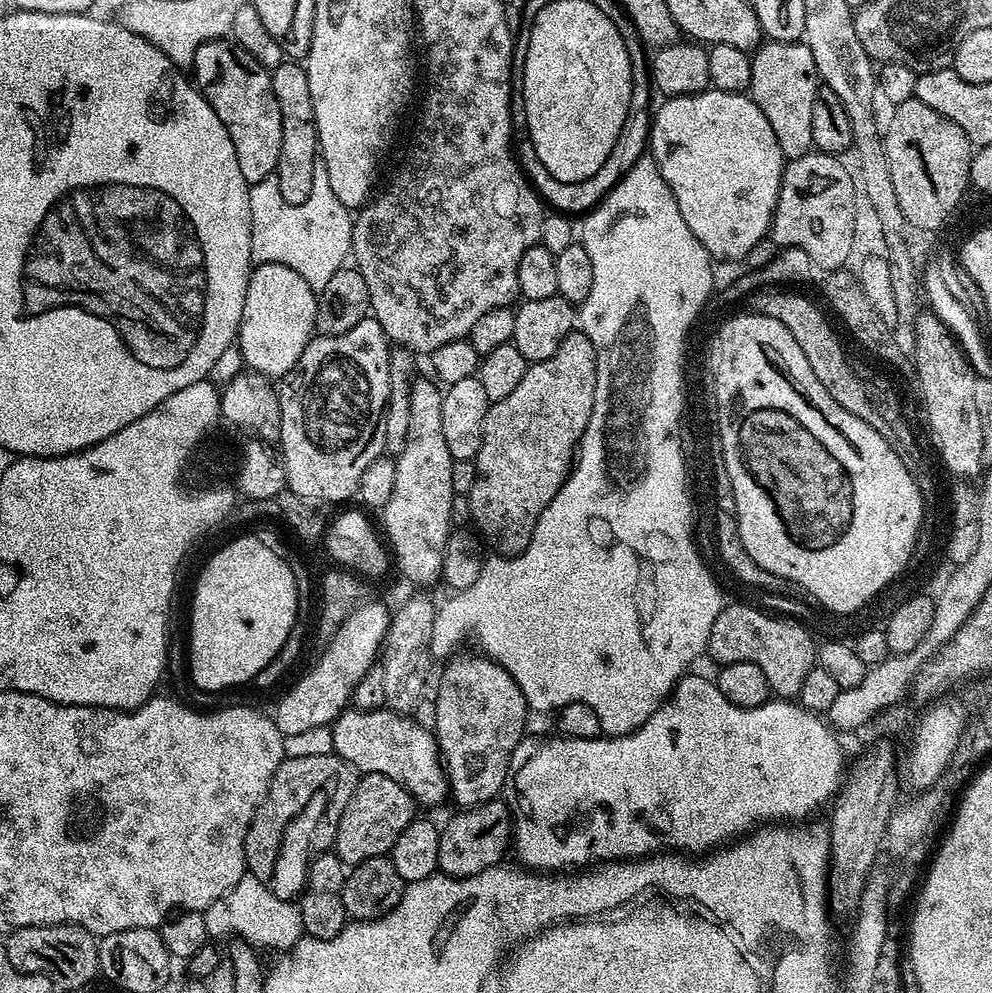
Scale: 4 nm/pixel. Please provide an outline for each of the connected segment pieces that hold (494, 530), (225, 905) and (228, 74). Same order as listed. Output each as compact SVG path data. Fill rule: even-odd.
M573 330L566 338L562 338L558 350L554 350L550 358L527 365L521 382L506 398L489 403L484 419L482 446L475 459L476 477L468 498L471 523L476 524L475 531L488 548L492 547L495 555L517 556L526 550L542 510L546 510L572 471L580 435L586 430L586 422L594 406L595 385L596 347L584 332Z
M250 874L243 876L229 892L222 894L222 898L218 898L209 908L204 909L209 937L231 937L235 934L257 950L277 948L277 953L280 954L293 948L305 935L300 905L283 900L278 893L271 892L272 890L269 885L258 882L258 878Z
M223 38L205 42L197 50L196 57L190 67L196 89L210 102L214 114L226 126L226 134L234 142L234 150L238 154L238 167L242 169L242 178L246 178L249 186L269 179L276 171L278 154L282 150L282 114L278 110L278 102L274 98L272 73L258 62L239 43L231 44L231 39Z

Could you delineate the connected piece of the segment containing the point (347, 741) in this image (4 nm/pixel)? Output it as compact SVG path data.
M352 706L336 717L331 730L333 753L351 764L357 773L373 772L394 778L420 806L449 799L448 773L444 770L440 743L433 730L424 729L411 715L394 712L387 706L374 710Z

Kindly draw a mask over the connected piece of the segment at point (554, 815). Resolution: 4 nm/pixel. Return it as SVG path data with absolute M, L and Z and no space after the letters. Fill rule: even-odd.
M685 674L680 677L671 696L661 704L660 709L641 726L637 732L626 736L605 736L594 738L569 738L559 734L552 736L525 735L508 763L508 782L502 793L512 812L514 825L514 856L528 870L584 870L597 862L634 860L664 854L669 850L683 850L688 854L704 854L729 842L739 841L753 830L771 825L773 822L804 822L819 810L823 804L835 801L846 779L844 752L840 749L841 737L823 715L806 710L798 702L788 698L770 698L762 706L743 708L734 706L718 690L715 679Z

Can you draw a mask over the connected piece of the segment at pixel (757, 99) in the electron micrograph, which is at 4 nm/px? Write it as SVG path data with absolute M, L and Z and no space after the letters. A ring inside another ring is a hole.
M768 40L751 53L750 95L758 110L766 114L778 146L782 146L785 161L802 158L813 147L810 134L810 118L814 114L816 90L820 87L814 57L800 40L778 42Z

